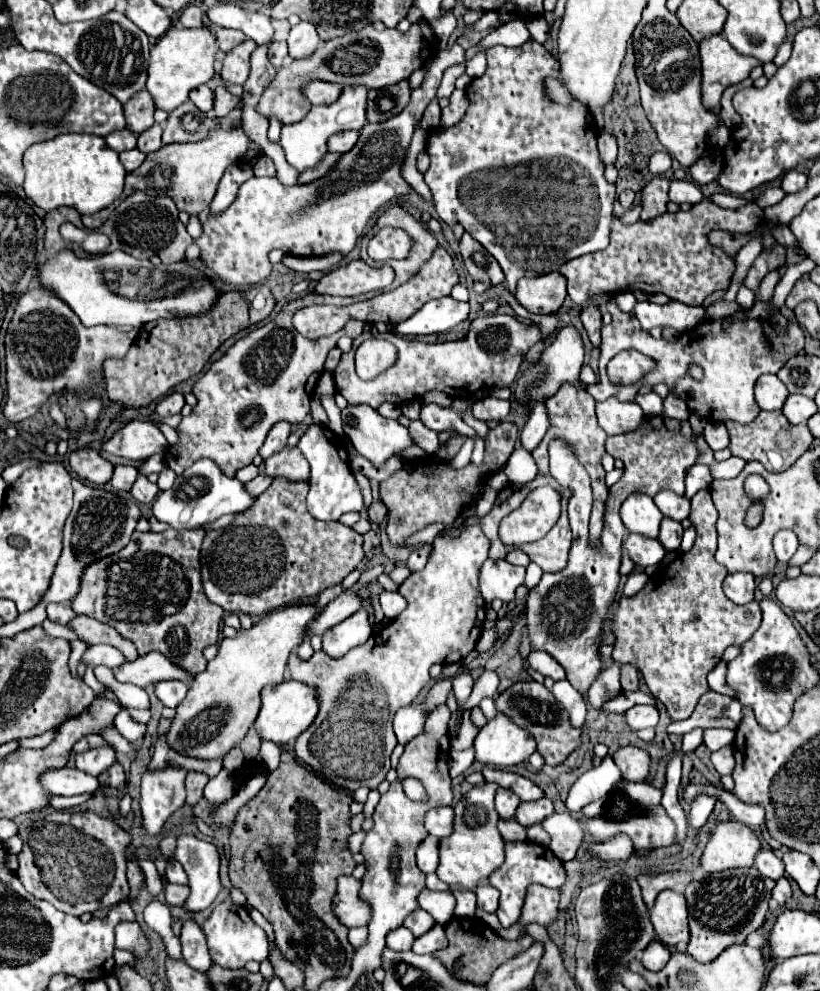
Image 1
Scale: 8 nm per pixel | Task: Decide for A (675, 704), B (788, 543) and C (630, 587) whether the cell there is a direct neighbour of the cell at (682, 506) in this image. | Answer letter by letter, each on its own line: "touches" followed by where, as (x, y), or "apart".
A: touches (690, 508)
B: apart
C: apart

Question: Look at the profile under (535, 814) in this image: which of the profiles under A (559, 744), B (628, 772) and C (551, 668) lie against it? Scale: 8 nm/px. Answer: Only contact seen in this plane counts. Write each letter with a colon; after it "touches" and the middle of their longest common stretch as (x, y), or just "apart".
A: apart
B: apart
C: apart

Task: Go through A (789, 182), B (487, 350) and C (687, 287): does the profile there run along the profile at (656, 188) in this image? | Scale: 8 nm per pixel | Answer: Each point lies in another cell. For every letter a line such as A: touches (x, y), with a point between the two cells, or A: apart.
A: apart
B: apart
C: touches (653, 218)

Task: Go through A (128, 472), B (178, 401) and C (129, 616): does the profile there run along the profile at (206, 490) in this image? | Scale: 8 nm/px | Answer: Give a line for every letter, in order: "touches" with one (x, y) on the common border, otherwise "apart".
A: apart
B: apart
C: touches (184, 528)

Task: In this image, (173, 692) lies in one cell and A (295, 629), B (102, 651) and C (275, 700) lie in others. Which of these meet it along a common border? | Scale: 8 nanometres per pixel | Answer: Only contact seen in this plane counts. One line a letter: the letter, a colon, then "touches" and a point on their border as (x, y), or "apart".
A: touches (185, 695)
B: apart
C: apart

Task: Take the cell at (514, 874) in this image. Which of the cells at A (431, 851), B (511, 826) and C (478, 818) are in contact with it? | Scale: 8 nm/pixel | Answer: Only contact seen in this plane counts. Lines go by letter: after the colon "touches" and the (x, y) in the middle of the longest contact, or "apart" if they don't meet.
A: apart
B: touches (515, 841)
C: touches (501, 862)

